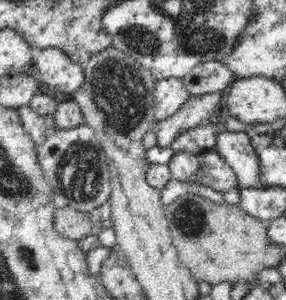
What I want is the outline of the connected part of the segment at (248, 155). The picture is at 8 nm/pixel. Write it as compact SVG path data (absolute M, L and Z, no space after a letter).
M227 128L219 130L213 148L231 168L234 168L238 184L242 188L256 187L258 156L247 133L233 132Z

